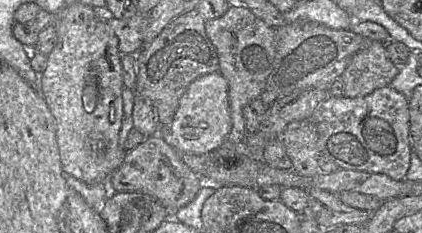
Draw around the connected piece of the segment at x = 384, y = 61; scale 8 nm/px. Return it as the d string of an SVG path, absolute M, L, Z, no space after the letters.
M371 41L353 56L341 75L343 97L363 97L389 86L399 70L387 57L385 44Z

